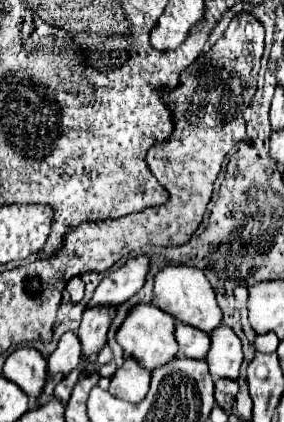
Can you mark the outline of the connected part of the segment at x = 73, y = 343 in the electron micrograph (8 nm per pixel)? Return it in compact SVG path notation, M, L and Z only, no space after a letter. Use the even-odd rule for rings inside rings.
M75 331L63 333L57 349L49 357L49 375L57 375L57 373L69 375L77 367L79 355L81 355L81 345L77 333Z

